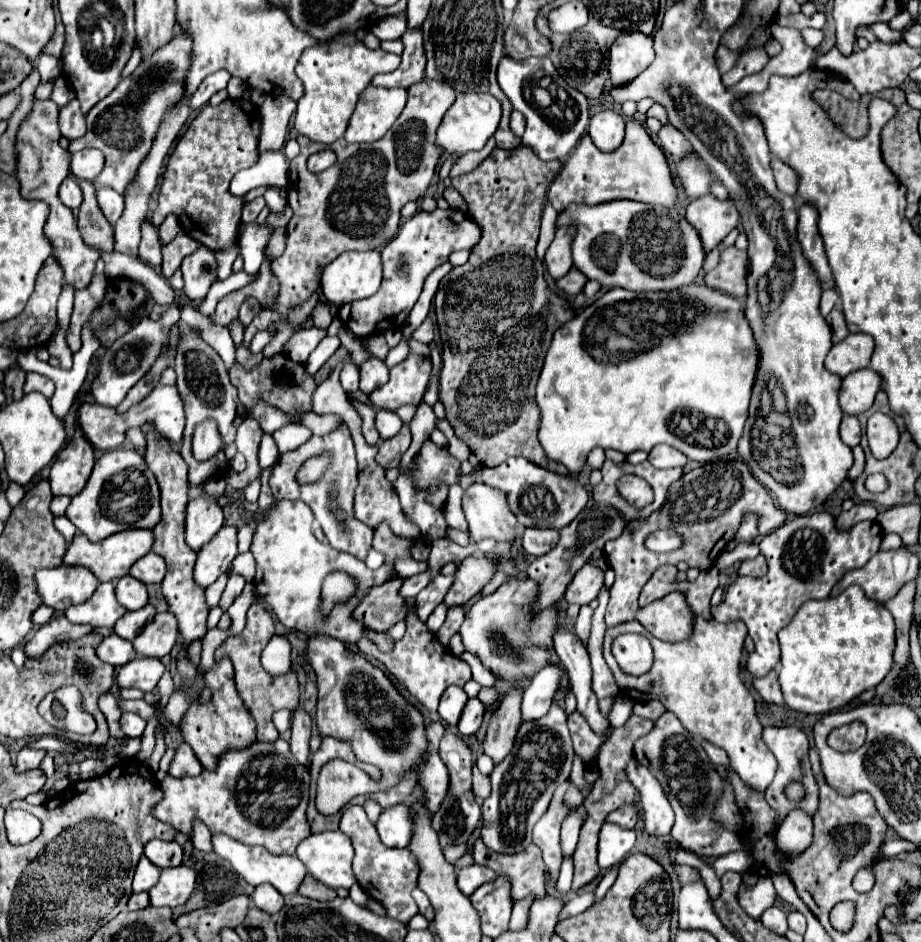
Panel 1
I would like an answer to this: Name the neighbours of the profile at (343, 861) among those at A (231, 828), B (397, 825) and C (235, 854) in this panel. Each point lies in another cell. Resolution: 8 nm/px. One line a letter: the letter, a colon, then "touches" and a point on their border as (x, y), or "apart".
A: touches (300, 843)
B: apart
C: touches (302, 863)

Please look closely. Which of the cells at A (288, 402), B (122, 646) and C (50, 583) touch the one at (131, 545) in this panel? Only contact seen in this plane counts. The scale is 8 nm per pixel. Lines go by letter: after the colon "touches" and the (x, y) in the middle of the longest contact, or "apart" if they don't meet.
A: apart
B: apart
C: touches (85, 567)

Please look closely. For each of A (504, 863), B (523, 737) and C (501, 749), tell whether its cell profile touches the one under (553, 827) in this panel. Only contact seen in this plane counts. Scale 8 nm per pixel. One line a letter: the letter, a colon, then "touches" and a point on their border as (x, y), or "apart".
A: touches (543, 861)
B: touches (545, 810)
C: apart

